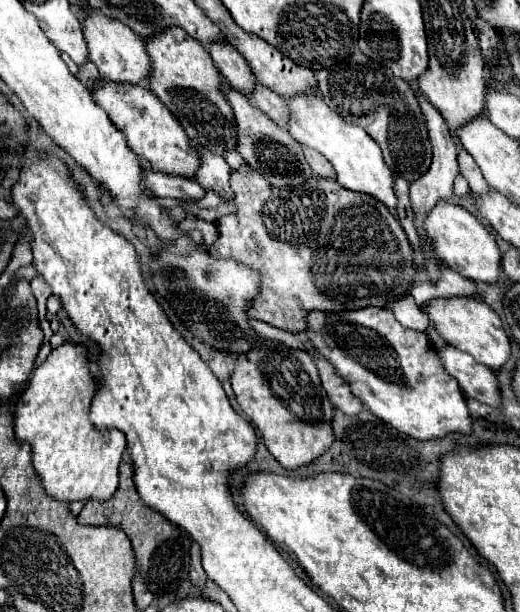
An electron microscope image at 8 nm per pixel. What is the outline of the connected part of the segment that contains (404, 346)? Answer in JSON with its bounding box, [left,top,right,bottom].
[306,308,472,440]

